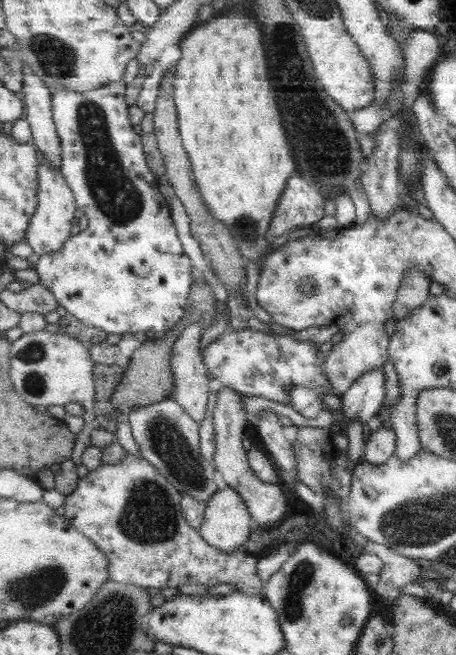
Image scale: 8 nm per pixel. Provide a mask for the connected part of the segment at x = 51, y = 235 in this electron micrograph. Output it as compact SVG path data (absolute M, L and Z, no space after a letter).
M40 154L38 162L38 173L40 174L40 188L37 193L37 211L30 222L26 239L34 248L34 252L42 257L45 254L56 253L66 246L71 237L75 212L80 207L76 202L76 195L72 187L68 185L68 179L42 154Z

